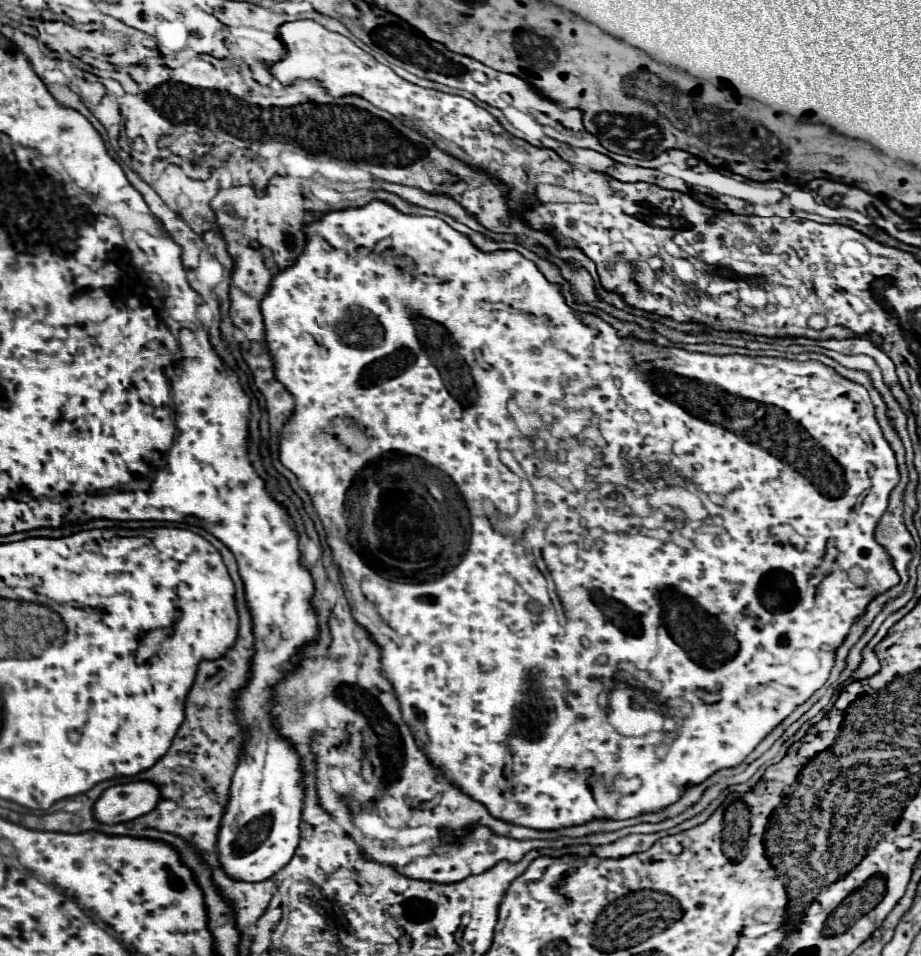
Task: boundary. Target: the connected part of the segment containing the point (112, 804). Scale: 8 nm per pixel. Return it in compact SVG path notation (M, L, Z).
M136 780L108 788L94 804L94 816L104 824L128 822L158 806L160 790L152 782Z

